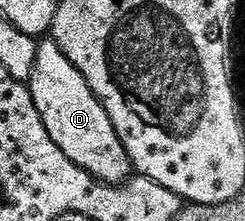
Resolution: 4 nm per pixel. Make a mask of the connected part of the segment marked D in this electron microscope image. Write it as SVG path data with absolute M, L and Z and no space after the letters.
M51 39L37 44L30 88L34 107L38 107L38 115L42 115L46 131L50 131L50 139L62 147L62 155L66 155L66 159L78 163L82 171L106 185L123 185L133 176L132 160L126 155L126 147L122 147L122 139L118 139L114 131L114 123L110 123L110 115L106 115L82 71L62 55L62 47Z

